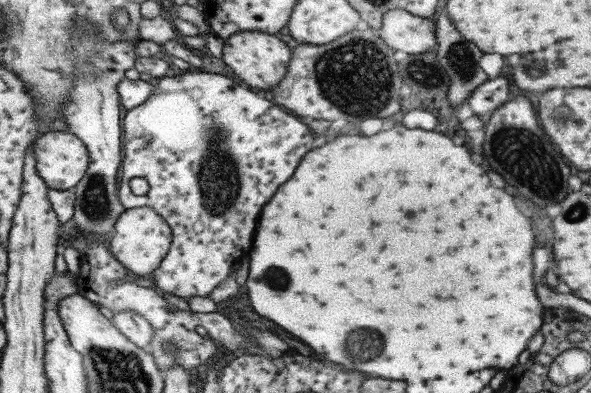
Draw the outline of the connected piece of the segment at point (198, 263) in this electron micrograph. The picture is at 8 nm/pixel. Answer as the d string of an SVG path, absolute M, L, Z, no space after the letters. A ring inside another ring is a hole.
M194 68L184 71L181 75L170 74L159 78L155 93L151 95L151 98L147 99L143 105L128 110L125 119L125 131L125 159L123 159L125 167L123 167L123 179L121 179L121 202L128 210L143 206L153 207L161 216L165 216L167 223L171 224L173 245L171 245L169 254L163 260L162 265L154 271L154 282L160 288L161 293L177 295L177 297L186 301L189 301L191 297L209 297L211 291L214 291L229 279L233 265L243 259L245 255L251 253L255 231L257 231L257 221L259 221L259 215L261 215L263 207L271 201L271 197L279 191L279 187L285 185L293 177L293 173L297 171L303 157L313 149L313 133L303 121L299 121L299 117L296 117L293 113L291 115L285 113L281 106L277 107L269 99L259 97L255 91L251 91L243 85L237 85L231 77ZM135 177L143 177L149 183L150 188L147 194L137 196L131 191L129 183Z

